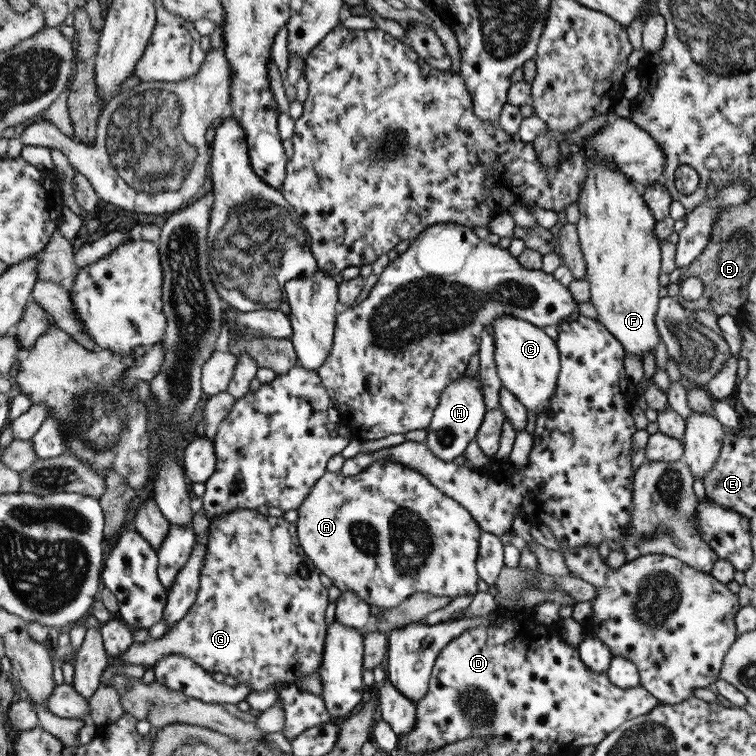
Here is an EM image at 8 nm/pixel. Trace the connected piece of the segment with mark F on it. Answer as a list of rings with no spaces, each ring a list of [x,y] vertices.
[[[600,158],[588,160],[588,178],[577,201],[581,215],[575,224],[586,263],[585,279],[590,284],[590,301],[598,313],[596,319],[622,344],[625,354],[638,356],[640,361],[644,360],[648,352],[656,350],[661,339],[654,318],[658,312],[658,292],[663,290],[659,281],[661,250],[655,234],[657,221],[644,203],[645,188],[642,184],[630,182],[610,162],[604,162]]]

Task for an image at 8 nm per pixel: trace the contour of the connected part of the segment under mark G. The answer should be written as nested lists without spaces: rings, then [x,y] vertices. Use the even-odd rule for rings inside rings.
[[[234,509],[229,513],[224,513],[214,517],[214,520],[209,524],[208,543],[205,549],[204,563],[200,569],[200,589],[194,603],[184,618],[168,630],[159,639],[148,639],[148,642],[134,641],[130,648],[120,655],[114,656],[115,664],[126,662],[130,666],[145,666],[154,667],[159,661],[163,661],[169,656],[179,656],[188,658],[202,666],[206,672],[221,672],[226,676],[234,676],[240,684],[249,684],[254,691],[265,691],[272,684],[287,684],[288,682],[297,683],[304,675],[310,675],[320,670],[320,665],[323,659],[324,640],[326,640],[327,625],[324,618],[326,608],[328,608],[328,589],[320,582],[321,572],[314,566],[310,558],[306,557],[304,550],[300,547],[297,538],[297,526],[294,523],[288,522],[284,517],[274,517],[267,514],[261,514],[256,509]],[[304,564],[308,575],[302,577],[298,566]]]

